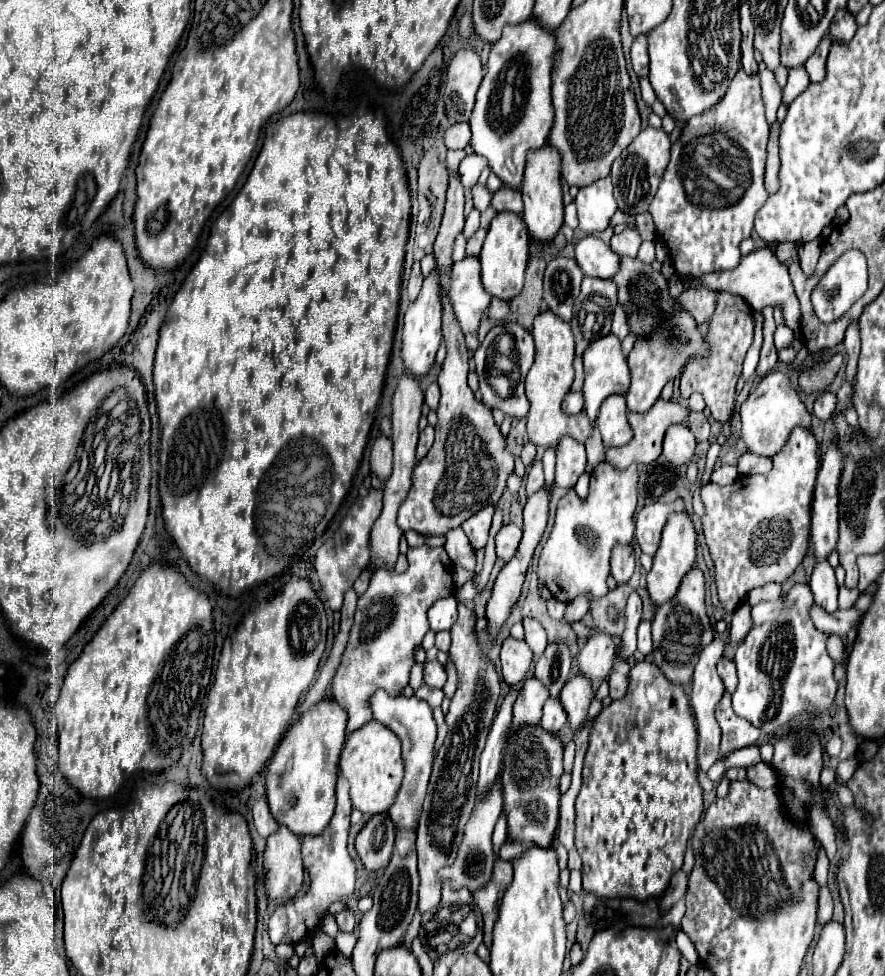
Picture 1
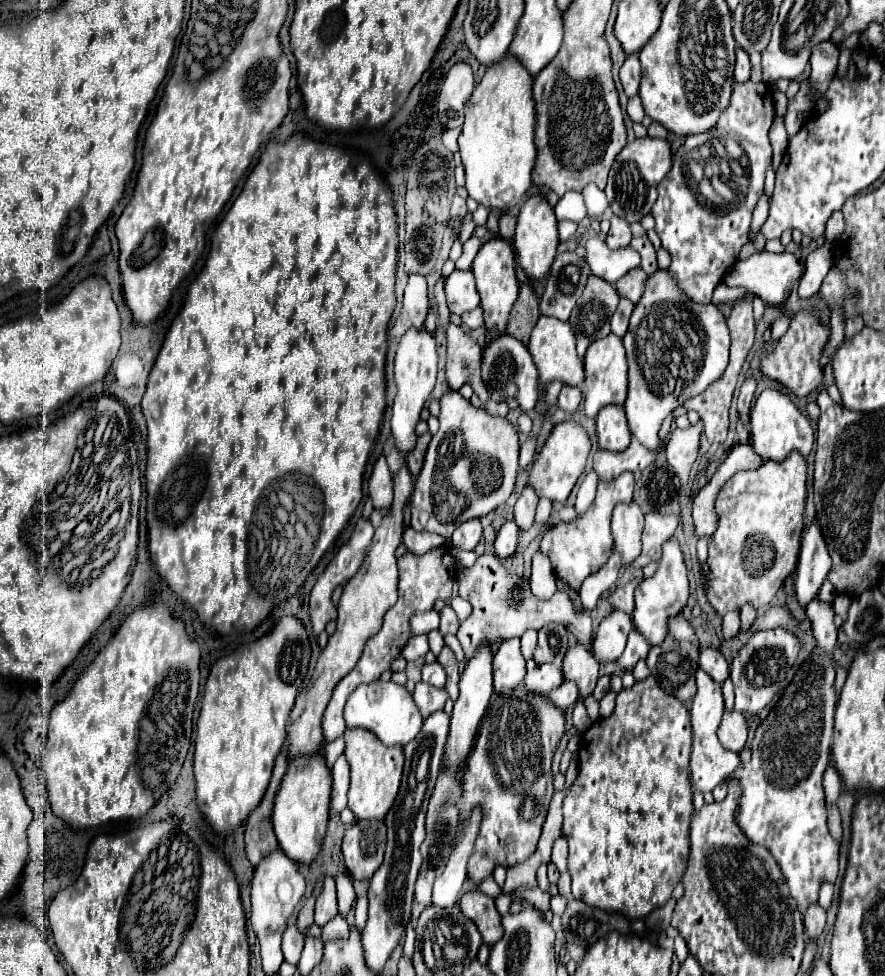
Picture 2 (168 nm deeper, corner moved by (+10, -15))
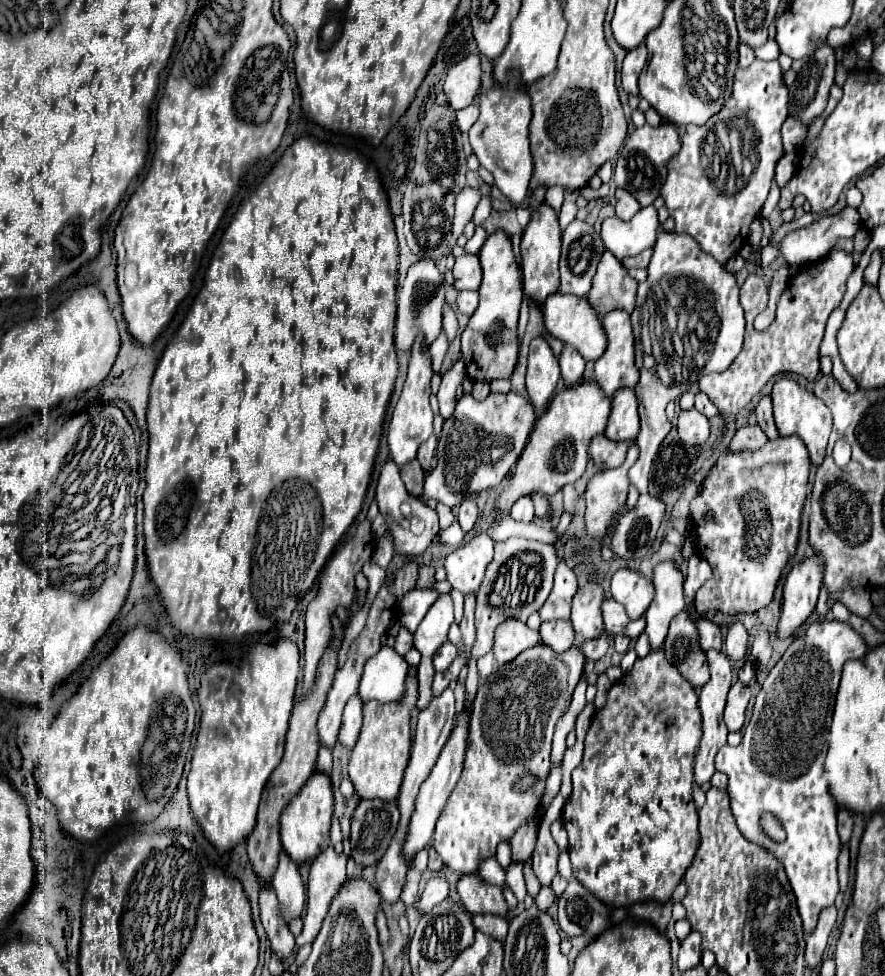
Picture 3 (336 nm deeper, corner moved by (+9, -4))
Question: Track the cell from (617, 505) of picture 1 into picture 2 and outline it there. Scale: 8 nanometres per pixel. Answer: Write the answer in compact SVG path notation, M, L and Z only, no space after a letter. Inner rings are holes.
M624 473L620 479L614 479L610 483L600 481L596 489L596 497L586 513L576 517L570 523L556 521L550 523L546 529L542 541L540 541L540 553L544 553L550 559L552 571L558 579L566 581L572 589L580 589L582 581L592 573L592 567L604 567L610 553L612 553L612 533L610 533L610 517L618 503L630 503L632 501L632 487L634 487L634 475Z

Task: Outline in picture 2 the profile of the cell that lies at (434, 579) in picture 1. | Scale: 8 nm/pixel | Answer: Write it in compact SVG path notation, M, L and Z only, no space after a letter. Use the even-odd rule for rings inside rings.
M438 547L432 549L428 553L424 553L422 557L410 555L406 553L402 559L398 559L398 571L400 571L400 581L398 581L398 601L386 611L384 615L384 625L382 631L378 635L374 635L368 645L366 651L362 655L362 659L358 661L358 665L336 685L334 695L324 711L324 741L332 743L338 737L342 737L344 729L346 729L346 721L344 721L344 703L348 699L348 695L358 687L358 685L368 685L380 679L380 675L384 671L392 671L390 663L404 651L406 643L414 637L410 631L410 619L418 613L426 613L430 609L434 609L436 601L444 601L448 603L454 591L454 575L456 575L456 567L454 567L454 559L450 555L448 549Z

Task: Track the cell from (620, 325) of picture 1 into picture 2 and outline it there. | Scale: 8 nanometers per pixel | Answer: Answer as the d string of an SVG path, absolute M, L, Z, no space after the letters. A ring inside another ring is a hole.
M620 299L618 309L614 311L612 321L610 321L610 329L612 329L612 333L614 333L616 337L620 337L620 339L622 339L622 337L626 335L626 329L628 329L628 321L630 321L632 311L634 311L632 303L628 303L626 299Z

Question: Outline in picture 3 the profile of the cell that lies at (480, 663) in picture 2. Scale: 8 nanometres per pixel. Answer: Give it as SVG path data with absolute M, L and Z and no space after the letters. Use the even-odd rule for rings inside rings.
M461 714L459 716L459 722L457 726L453 728L445 748L441 750L441 756L435 764L435 768L431 770L431 774L427 776L427 780L421 784L421 790L415 798L415 810L413 810L413 816L409 820L409 830L407 830L407 836L403 840L403 854L405 854L405 860L411 864L415 854L419 850L423 850L427 846L427 842L433 838L433 832L435 832L435 824L437 824L437 818L441 816L443 812L443 806L447 804L447 798L451 794L451 790L455 788L459 776L461 776L461 756L465 756L465 736L467 736L467 728L469 728L469 714Z

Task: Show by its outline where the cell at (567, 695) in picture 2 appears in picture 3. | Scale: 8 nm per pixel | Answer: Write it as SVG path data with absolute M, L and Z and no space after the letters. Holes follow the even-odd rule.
M603 630L601 636L597 636L593 640L583 640L581 650L585 650L587 660L599 660L601 656L605 656L609 644L611 644L611 636L609 636L607 630Z

